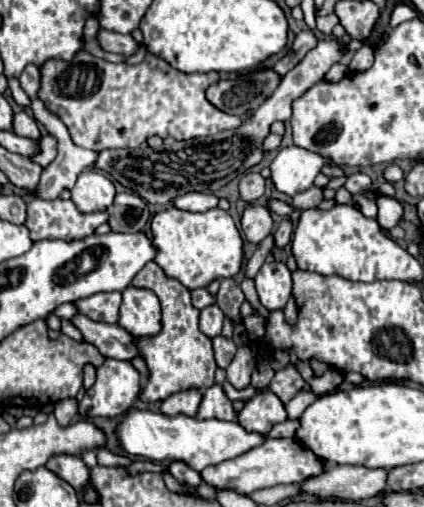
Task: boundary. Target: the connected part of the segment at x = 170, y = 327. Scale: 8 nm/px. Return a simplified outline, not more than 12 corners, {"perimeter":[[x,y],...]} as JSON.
{"perimeter":[[156,262],[132,286],[162,304],[162,332],[138,338],[156,402],[214,384],[212,340],[190,290]]}

